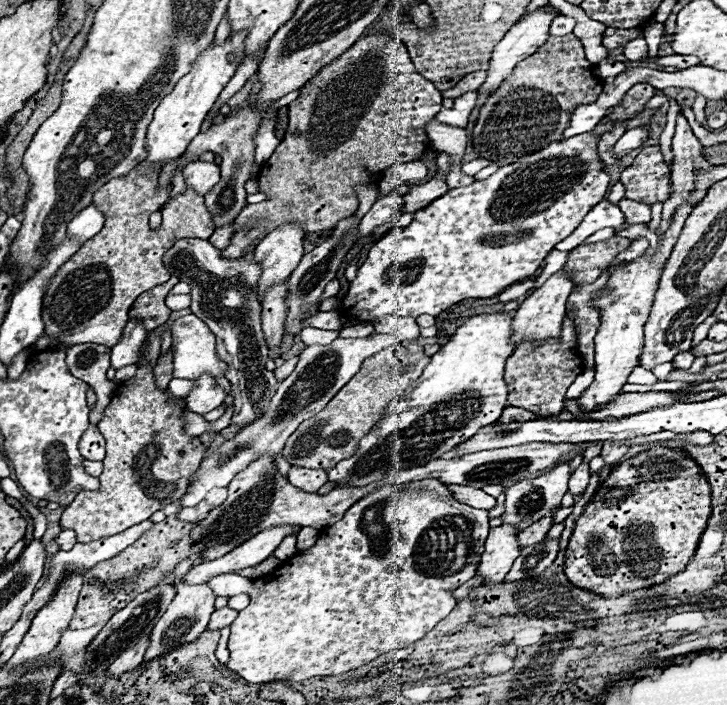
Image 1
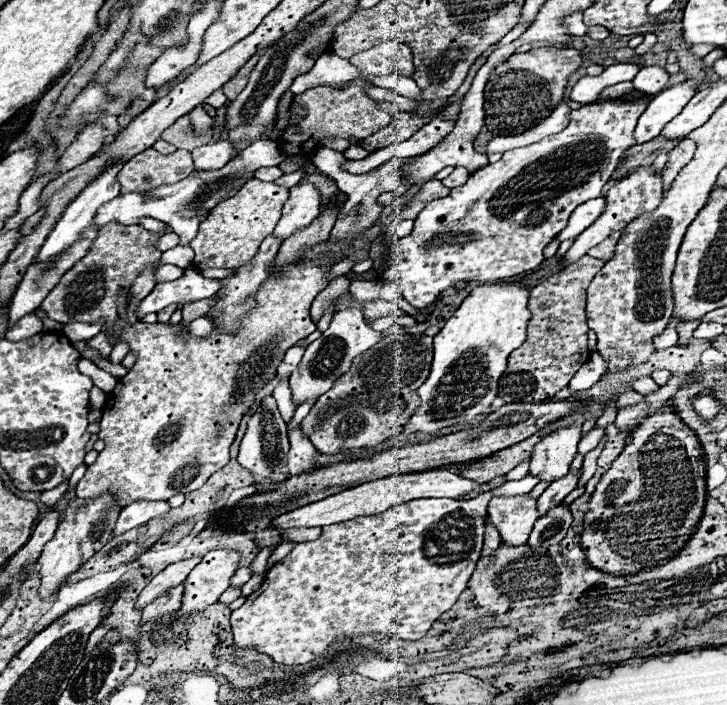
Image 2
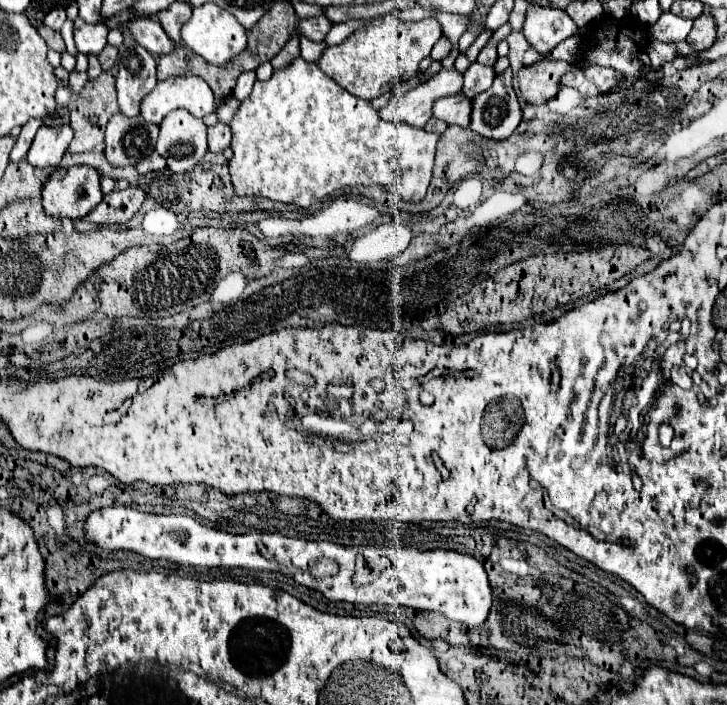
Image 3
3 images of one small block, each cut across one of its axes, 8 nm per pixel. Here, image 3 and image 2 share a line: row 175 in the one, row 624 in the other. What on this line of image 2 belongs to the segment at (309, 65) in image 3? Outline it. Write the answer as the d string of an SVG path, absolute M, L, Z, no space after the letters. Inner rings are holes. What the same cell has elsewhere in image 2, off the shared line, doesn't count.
M484 492L472 500L450 500L450 498L418 498L418 500L410 500L404 504L398 504L386 512L380 514L372 514L372 516L358 516L352 518L348 522L340 522L340 524L332 524L332 526L324 526L322 528L322 536L314 542L300 542L294 546L294 550L280 562L276 562L268 574L264 584L246 598L246 602L232 612L230 618L230 626L232 626L232 636L234 636L234 648L254 648L260 654L268 654L274 662L284 664L284 666L300 666L300 664L308 664L314 662L316 658L324 656L328 652L328 648L342 640L342 638L354 638L354 636L362 636L362 634L388 634L388 636L398 636L402 640L420 640L430 626L446 612L454 606L454 602L458 600L460 592L464 588L450 588L454 584L454 580L458 578L460 572L464 572L464 568L472 562L480 560L480 550L482 550L482 542L484 542L484 518L486 518L486 508L488 502L494 496L490 492Z

